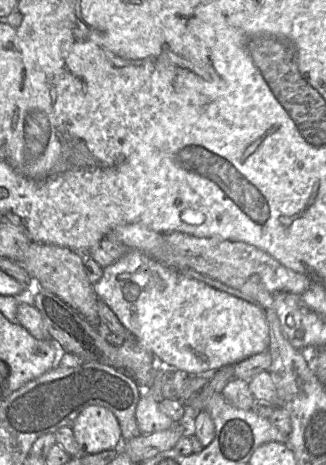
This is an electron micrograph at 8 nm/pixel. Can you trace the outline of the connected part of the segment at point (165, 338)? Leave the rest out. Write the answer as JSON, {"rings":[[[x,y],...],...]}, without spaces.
{"rings":[[[131,249],[115,263],[103,268],[101,279],[92,286],[98,298],[109,306],[131,336],[152,352],[161,366],[198,375],[234,365],[269,349],[268,323],[257,304],[185,276],[140,250]]]}

